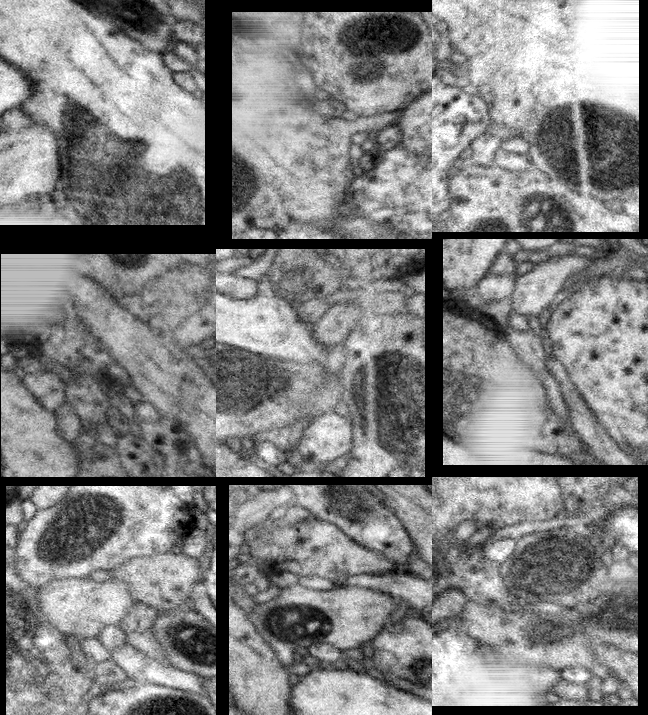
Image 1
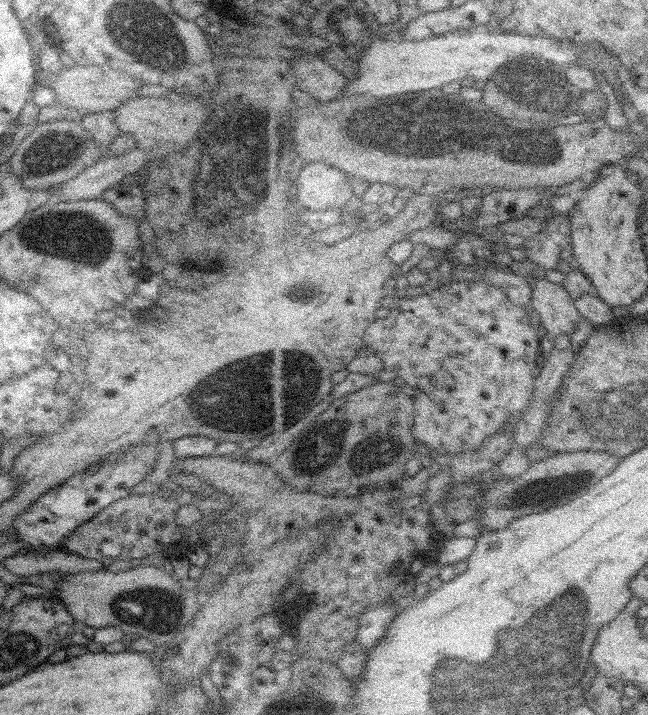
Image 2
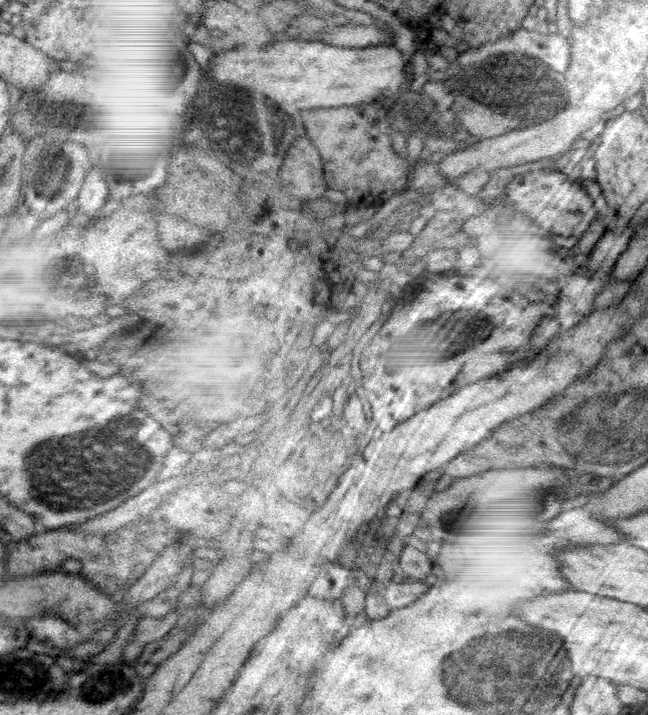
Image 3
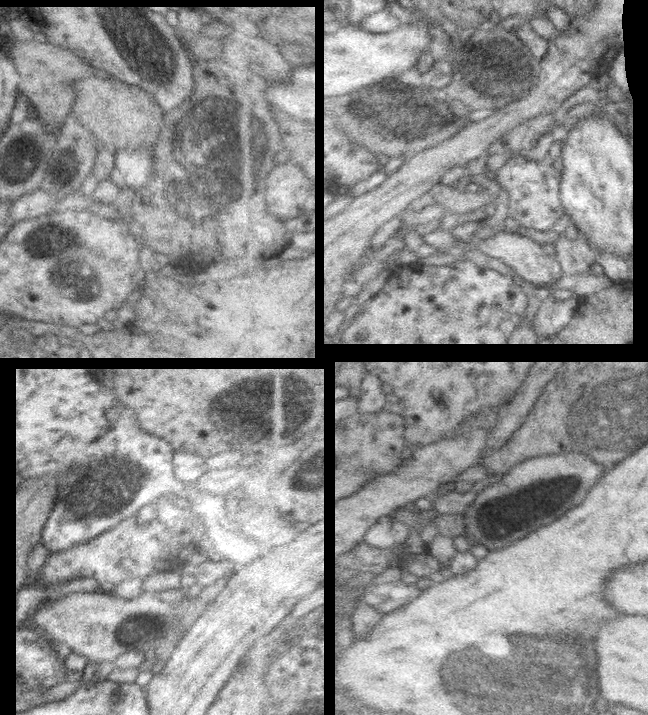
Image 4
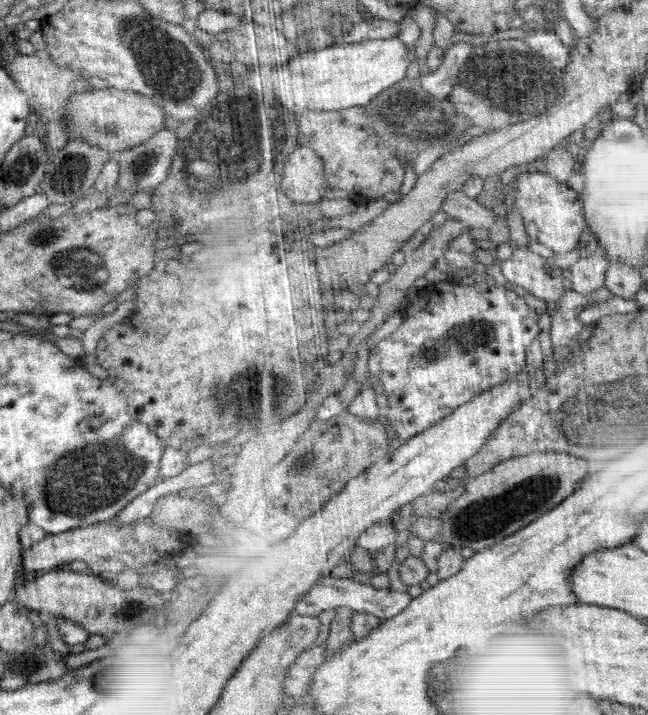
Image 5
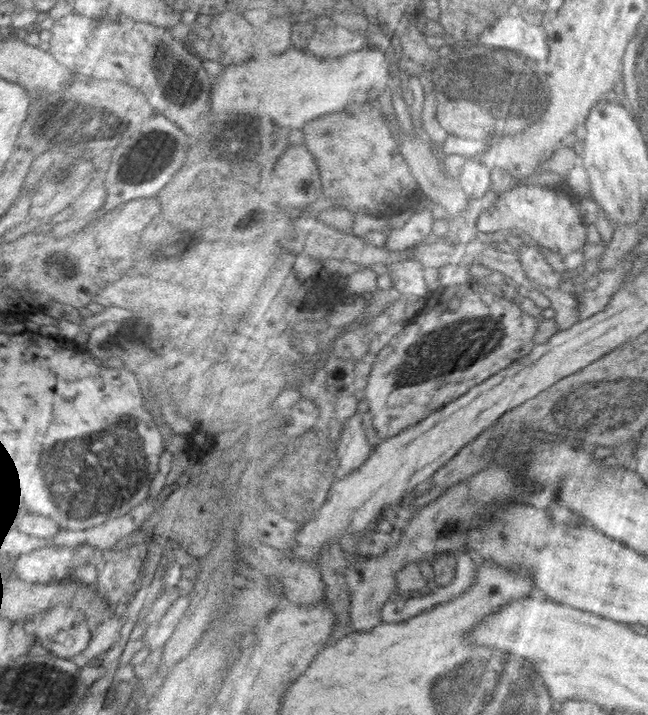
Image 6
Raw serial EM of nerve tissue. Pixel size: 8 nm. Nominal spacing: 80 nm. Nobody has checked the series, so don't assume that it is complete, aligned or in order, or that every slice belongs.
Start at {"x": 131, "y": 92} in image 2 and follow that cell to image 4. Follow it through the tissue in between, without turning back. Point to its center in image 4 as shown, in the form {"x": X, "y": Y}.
{"x": 47, "y": 74}

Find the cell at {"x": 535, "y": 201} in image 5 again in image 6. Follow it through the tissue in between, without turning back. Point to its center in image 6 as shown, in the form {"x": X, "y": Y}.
{"x": 542, "y": 214}

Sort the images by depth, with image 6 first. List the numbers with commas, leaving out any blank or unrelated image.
6, 3, 5, 4, 1, 2

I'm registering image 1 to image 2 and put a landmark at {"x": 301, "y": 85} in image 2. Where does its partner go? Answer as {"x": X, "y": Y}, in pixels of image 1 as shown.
{"x": 342, "y": 341}

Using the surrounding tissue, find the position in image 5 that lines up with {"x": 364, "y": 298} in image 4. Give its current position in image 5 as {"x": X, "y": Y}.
{"x": 393, "y": 312}

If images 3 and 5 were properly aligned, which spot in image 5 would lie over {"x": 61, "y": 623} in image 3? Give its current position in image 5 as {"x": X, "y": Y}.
{"x": 70, "y": 615}

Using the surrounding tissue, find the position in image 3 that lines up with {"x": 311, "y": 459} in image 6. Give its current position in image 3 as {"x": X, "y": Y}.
{"x": 323, "y": 450}

